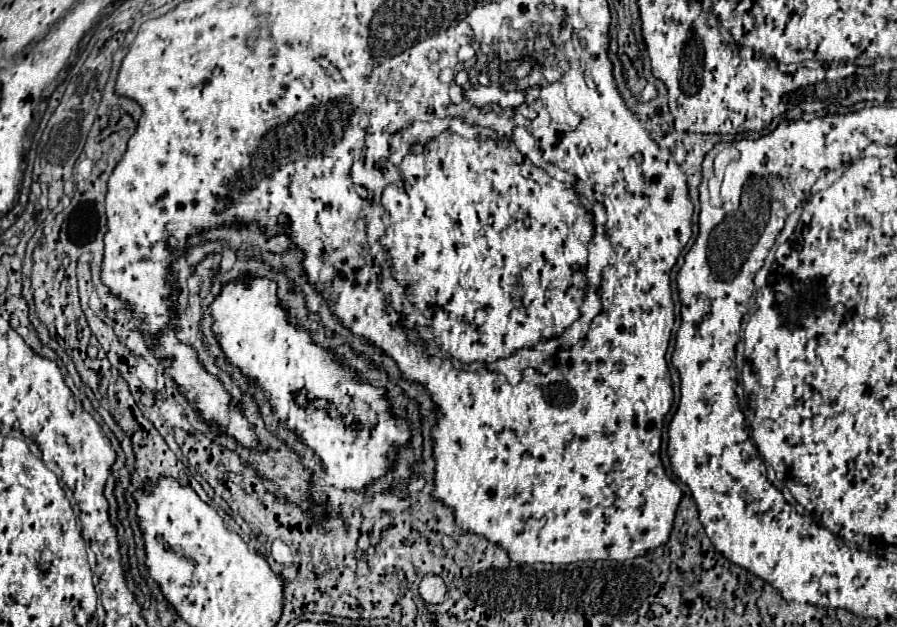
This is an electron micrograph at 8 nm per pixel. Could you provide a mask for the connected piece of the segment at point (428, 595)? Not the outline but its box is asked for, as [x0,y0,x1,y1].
[420,575,446,605]

